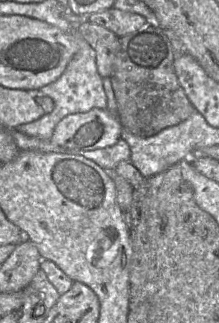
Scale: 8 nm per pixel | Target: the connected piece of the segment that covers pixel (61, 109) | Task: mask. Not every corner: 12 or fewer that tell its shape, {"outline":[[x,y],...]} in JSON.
{"outline":[[72,31],[78,50],[64,73],[35,90],[54,109],[16,130],[48,139],[67,115],[107,109],[94,49]]}

